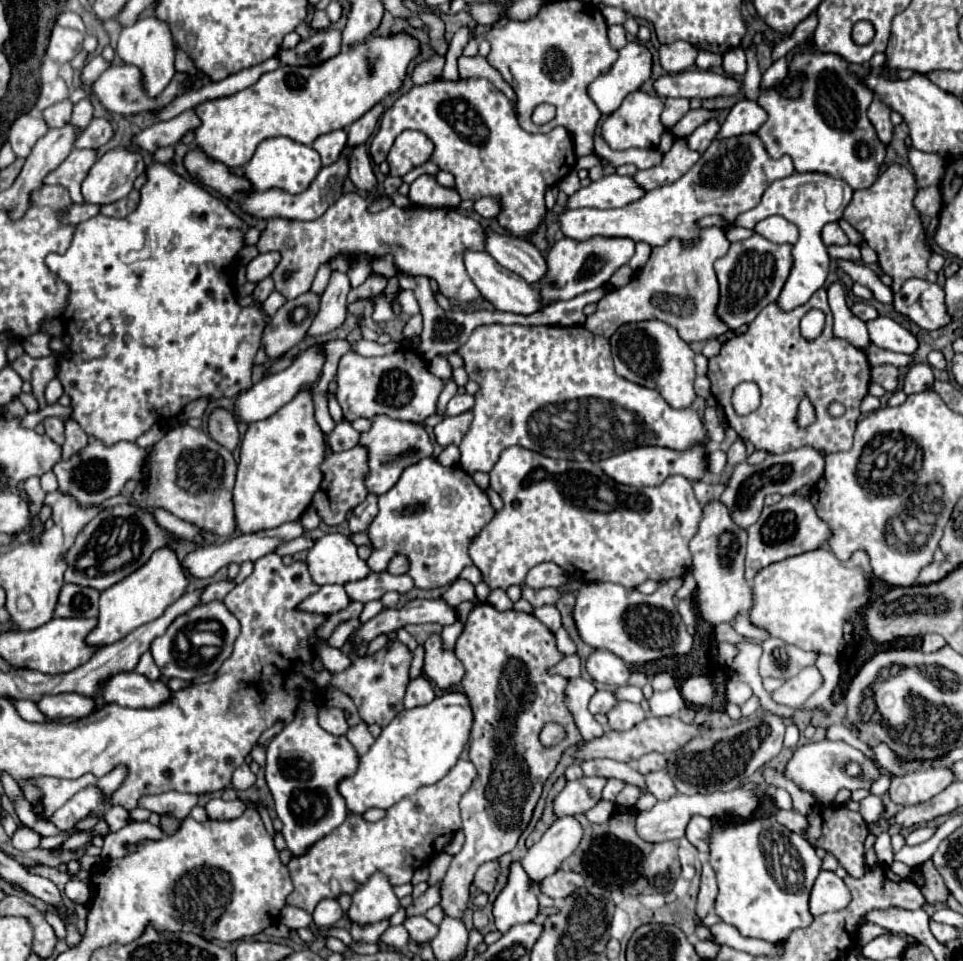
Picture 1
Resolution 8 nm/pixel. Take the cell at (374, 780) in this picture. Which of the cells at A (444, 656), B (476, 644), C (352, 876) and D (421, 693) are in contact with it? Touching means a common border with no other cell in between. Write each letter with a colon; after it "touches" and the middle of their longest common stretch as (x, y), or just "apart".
A: touches (449, 689)
B: touches (472, 715)
C: touches (424, 785)
D: touches (421, 705)

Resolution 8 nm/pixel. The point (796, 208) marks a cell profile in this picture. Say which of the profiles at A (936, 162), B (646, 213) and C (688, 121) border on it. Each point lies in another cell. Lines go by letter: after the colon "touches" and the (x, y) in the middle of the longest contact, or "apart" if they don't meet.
A: apart
B: touches (760, 196)
C: apart

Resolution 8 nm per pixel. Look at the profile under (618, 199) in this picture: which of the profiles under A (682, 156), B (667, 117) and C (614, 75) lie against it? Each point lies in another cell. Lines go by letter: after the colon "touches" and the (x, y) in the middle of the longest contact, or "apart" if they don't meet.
A: touches (637, 185)
B: apart
C: apart

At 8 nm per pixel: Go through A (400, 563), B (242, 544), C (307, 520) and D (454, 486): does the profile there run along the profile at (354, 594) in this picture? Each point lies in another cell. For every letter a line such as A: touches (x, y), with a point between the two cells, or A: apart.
A: touches (396, 575)
B: apart
C: apart
D: touches (411, 577)

